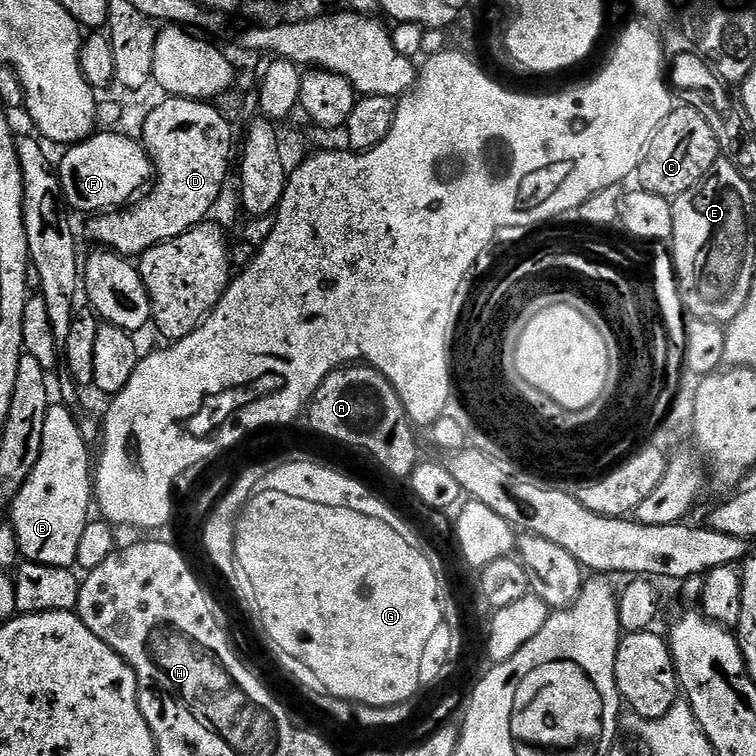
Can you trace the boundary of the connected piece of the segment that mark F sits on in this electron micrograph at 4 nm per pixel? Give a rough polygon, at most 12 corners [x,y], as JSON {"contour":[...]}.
{"contour":[[100,130],[58,162],[64,201],[119,210],[154,176],[139,139]]}

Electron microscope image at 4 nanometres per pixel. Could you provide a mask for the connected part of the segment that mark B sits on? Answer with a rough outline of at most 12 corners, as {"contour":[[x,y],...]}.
{"contour":[[49,403],[12,500],[25,561],[72,568],[94,508],[75,411]]}

